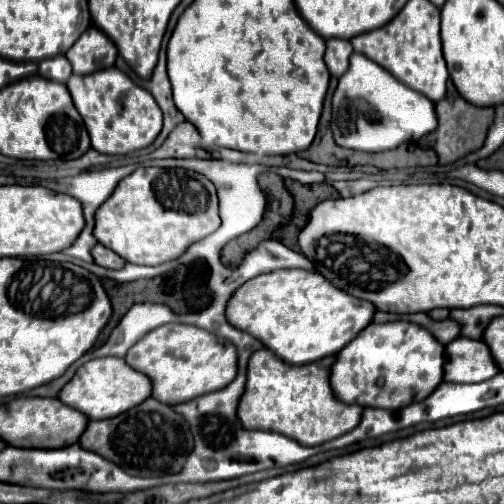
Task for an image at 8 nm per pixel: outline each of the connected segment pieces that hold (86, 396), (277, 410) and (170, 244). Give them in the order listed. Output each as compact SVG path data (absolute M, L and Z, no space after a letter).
M95 358L85 362L75 372L75 376L61 388L57 398L69 408L83 412L89 420L103 420L127 412L127 408L137 406L149 396L151 380L145 374L129 368L123 358Z
M261 348L251 354L247 366L245 392L237 408L237 416L243 428L279 432L283 436L295 438L303 446L319 446L353 430L361 420L363 408L359 408L357 404L343 404L331 394L331 364L333 358L325 358L321 362L311 362L303 366L291 366L273 356L273 352L267 348Z
M137 168L97 208L93 236L125 262L159 266L179 258L193 242L215 232L219 224L215 186L205 176L183 168Z

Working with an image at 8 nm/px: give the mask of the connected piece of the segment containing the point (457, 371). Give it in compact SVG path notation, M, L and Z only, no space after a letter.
M459 336L459 340L445 346L443 380L453 384L477 384L489 380L497 372L499 368L495 368L485 342Z

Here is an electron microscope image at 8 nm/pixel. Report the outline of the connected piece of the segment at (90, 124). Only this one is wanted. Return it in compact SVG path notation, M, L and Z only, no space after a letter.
M105 68L85 76L73 74L67 82L67 88L75 108L81 112L93 148L101 154L129 154L141 150L153 144L161 132L163 114L155 98L119 68Z

